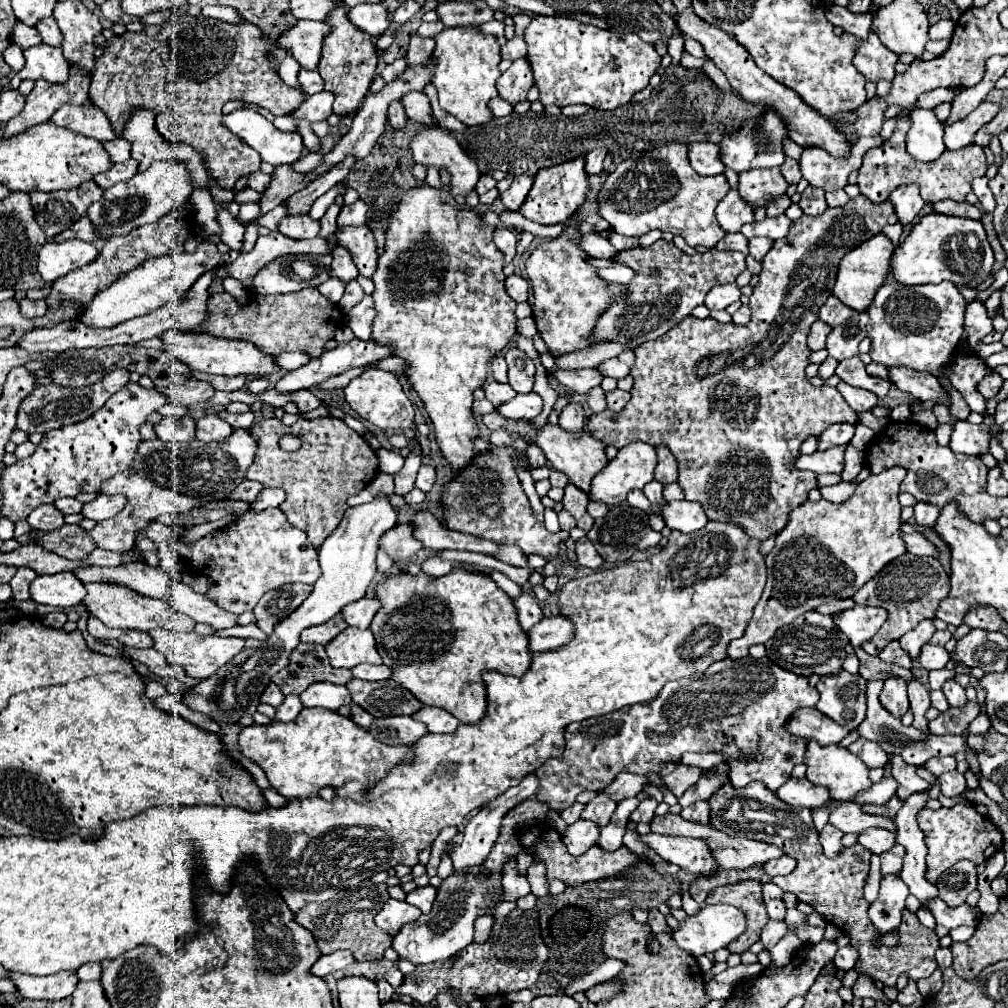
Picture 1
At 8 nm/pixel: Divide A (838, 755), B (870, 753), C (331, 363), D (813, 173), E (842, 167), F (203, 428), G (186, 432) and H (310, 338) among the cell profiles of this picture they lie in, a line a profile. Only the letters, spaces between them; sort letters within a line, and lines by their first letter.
A
B
C
D E
F
G
H

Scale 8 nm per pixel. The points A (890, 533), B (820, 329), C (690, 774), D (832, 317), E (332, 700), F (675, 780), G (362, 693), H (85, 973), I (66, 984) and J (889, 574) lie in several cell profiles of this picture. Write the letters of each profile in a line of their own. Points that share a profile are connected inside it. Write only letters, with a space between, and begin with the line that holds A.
A
B
C F
D
E
G
H
I
J

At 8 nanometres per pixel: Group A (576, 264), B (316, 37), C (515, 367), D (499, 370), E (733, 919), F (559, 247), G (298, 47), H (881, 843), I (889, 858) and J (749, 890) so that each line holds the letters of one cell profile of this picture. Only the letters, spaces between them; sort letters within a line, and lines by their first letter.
A F
B G
C
D
E
H
I
J

